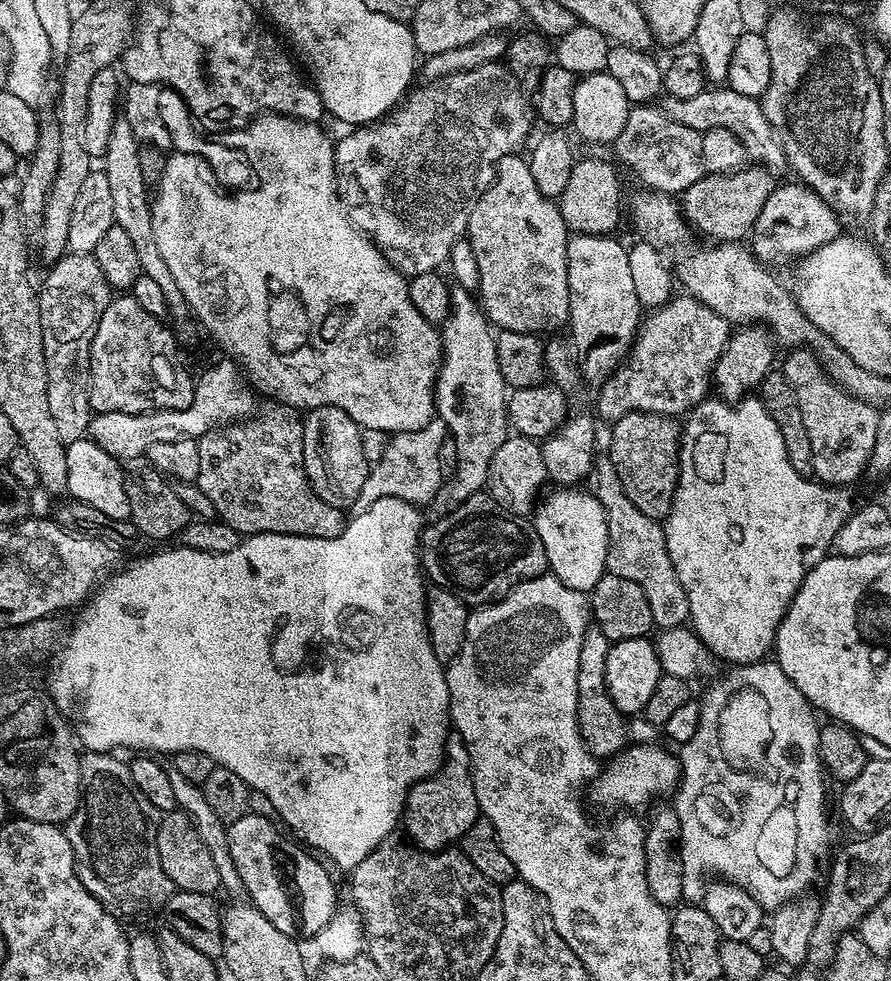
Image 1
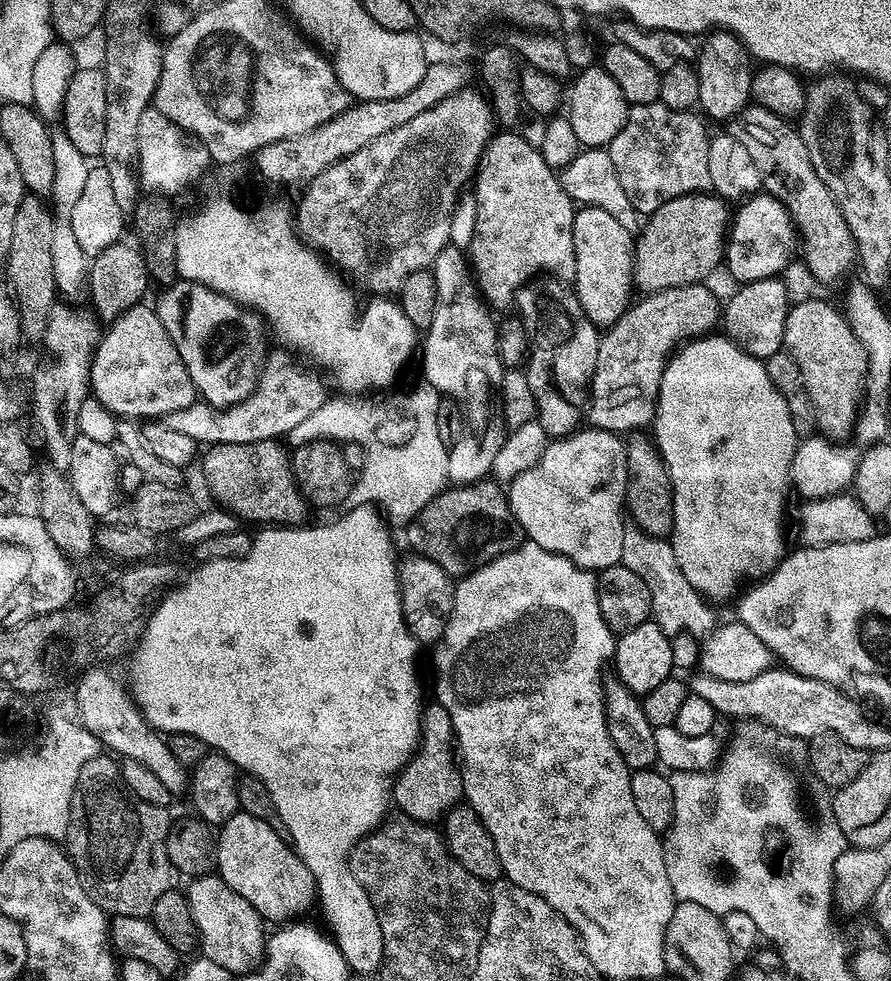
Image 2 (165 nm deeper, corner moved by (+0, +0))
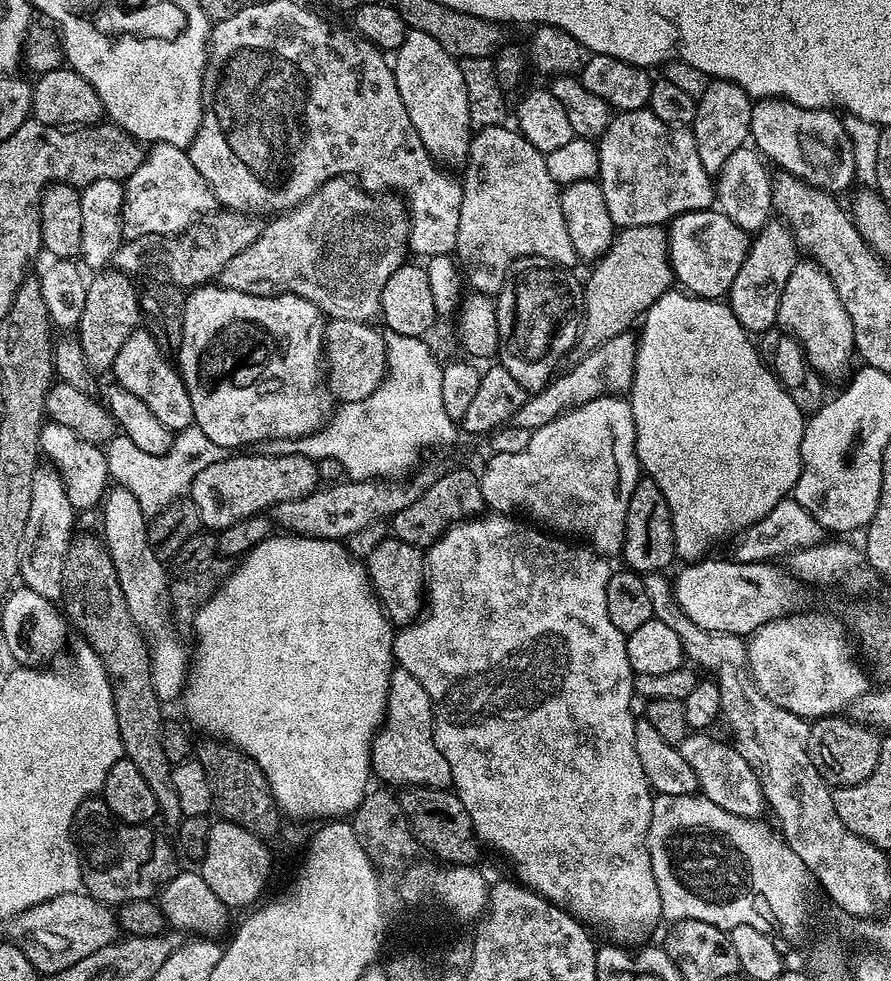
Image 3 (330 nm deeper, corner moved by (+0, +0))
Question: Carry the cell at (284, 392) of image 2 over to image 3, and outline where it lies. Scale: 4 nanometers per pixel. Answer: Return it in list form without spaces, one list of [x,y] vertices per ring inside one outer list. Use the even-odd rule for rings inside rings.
[[[363,320],[327,321],[324,330],[324,343],[327,355],[332,355],[332,384],[330,392],[340,402],[358,402],[370,398],[378,390],[380,381],[385,379],[388,351],[384,345],[385,337],[372,329],[371,323]]]

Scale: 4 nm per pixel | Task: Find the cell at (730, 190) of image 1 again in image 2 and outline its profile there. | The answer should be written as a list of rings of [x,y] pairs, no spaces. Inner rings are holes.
[[[693,194],[691,196],[679,196],[674,198],[670,202],[666,202],[662,206],[658,206],[658,210],[654,210],[643,221],[643,227],[640,229],[638,235],[634,240],[634,251],[632,253],[632,283],[637,289],[641,288],[641,293],[651,294],[654,292],[661,292],[667,288],[673,288],[674,286],[686,286],[687,284],[698,284],[707,281],[708,275],[717,267],[718,269],[722,264],[722,245],[726,240],[726,229],[730,224],[730,208],[721,197],[715,194]]]

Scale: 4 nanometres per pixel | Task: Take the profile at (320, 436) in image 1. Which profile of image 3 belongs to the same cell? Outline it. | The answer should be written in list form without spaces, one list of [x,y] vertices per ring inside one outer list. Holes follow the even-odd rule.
[[[228,454],[223,460],[206,466],[198,478],[194,478],[190,489],[190,498],[198,506],[201,525],[208,530],[219,530],[234,526],[234,522],[251,516],[259,516],[265,510],[271,510],[276,503],[289,502],[290,499],[302,499],[312,494],[321,483],[317,470],[317,461],[310,456],[299,454],[263,454],[264,456],[244,456],[248,454]]]

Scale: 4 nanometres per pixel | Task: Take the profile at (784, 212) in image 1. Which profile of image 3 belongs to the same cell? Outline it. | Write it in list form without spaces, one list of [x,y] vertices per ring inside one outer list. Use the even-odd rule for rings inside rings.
[[[687,212],[671,221],[668,233],[668,259],[681,289],[706,300],[720,300],[732,289],[738,270],[748,256],[749,233],[743,232],[725,212]],[[681,284],[681,285],[680,285]]]

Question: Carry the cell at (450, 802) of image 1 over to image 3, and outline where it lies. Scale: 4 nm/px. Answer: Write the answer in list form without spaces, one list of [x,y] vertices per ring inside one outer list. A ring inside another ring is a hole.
[[[399,666],[392,669],[384,723],[372,740],[372,770],[375,779],[399,786],[448,788],[452,784],[450,762],[438,750],[430,694],[414,674]]]

